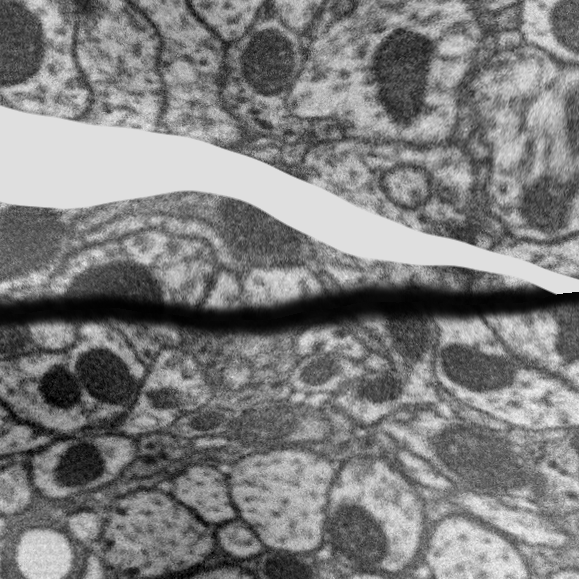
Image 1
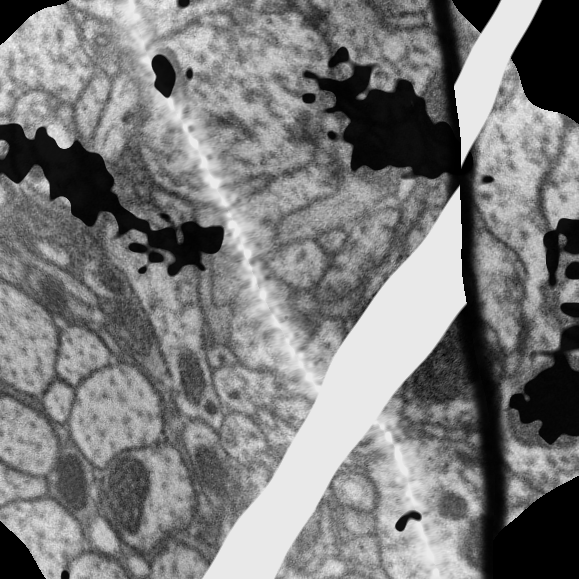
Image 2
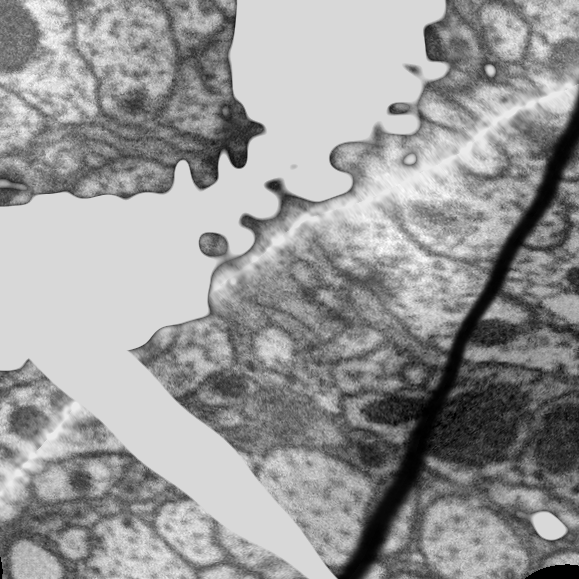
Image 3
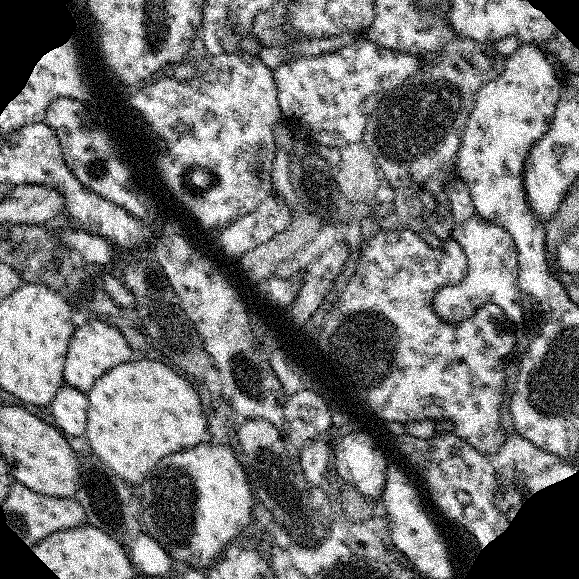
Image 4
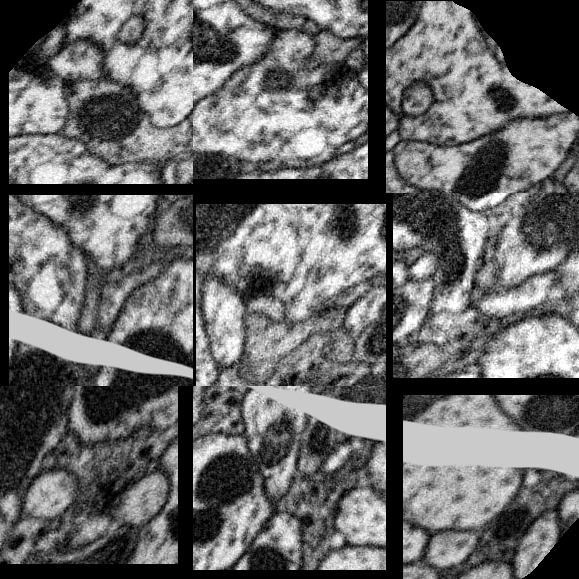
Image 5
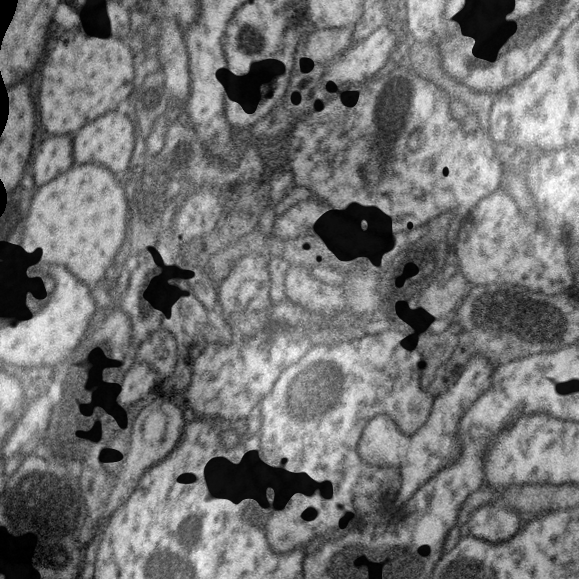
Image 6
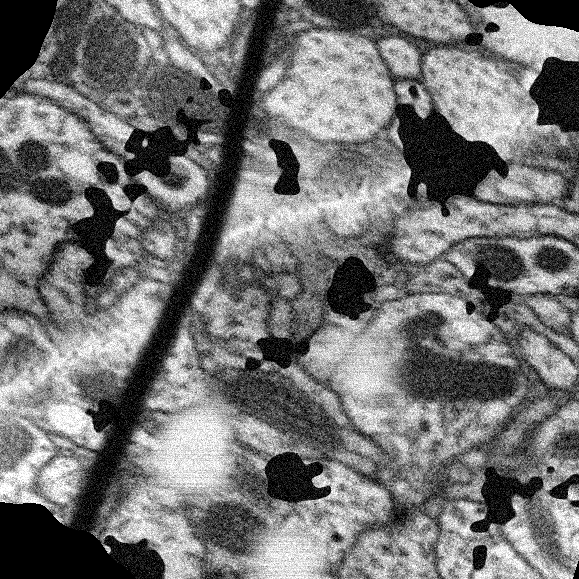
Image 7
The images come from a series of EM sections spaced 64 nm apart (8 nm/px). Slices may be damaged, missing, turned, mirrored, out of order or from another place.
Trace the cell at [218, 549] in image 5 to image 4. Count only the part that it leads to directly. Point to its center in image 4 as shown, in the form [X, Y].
[97, 153]

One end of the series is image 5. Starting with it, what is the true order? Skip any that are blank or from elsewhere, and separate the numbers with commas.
5, 1, 3, 7, 6, 4, 2

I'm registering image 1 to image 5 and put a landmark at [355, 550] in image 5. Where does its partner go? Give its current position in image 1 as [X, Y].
[174, 505]

